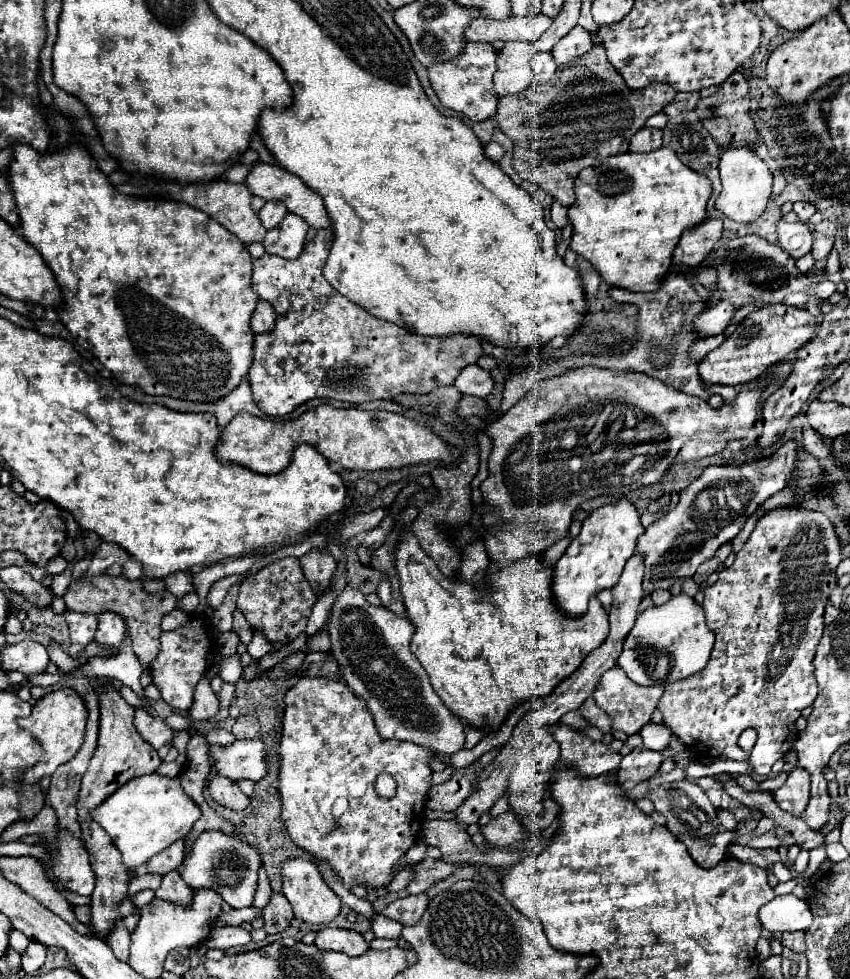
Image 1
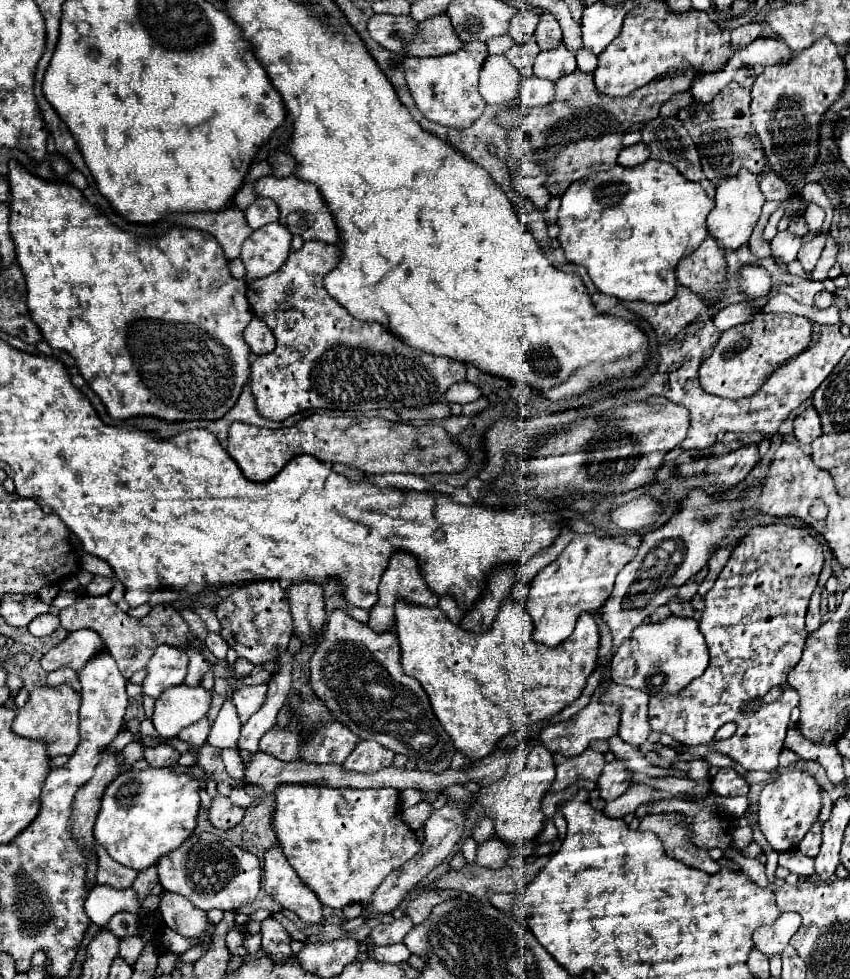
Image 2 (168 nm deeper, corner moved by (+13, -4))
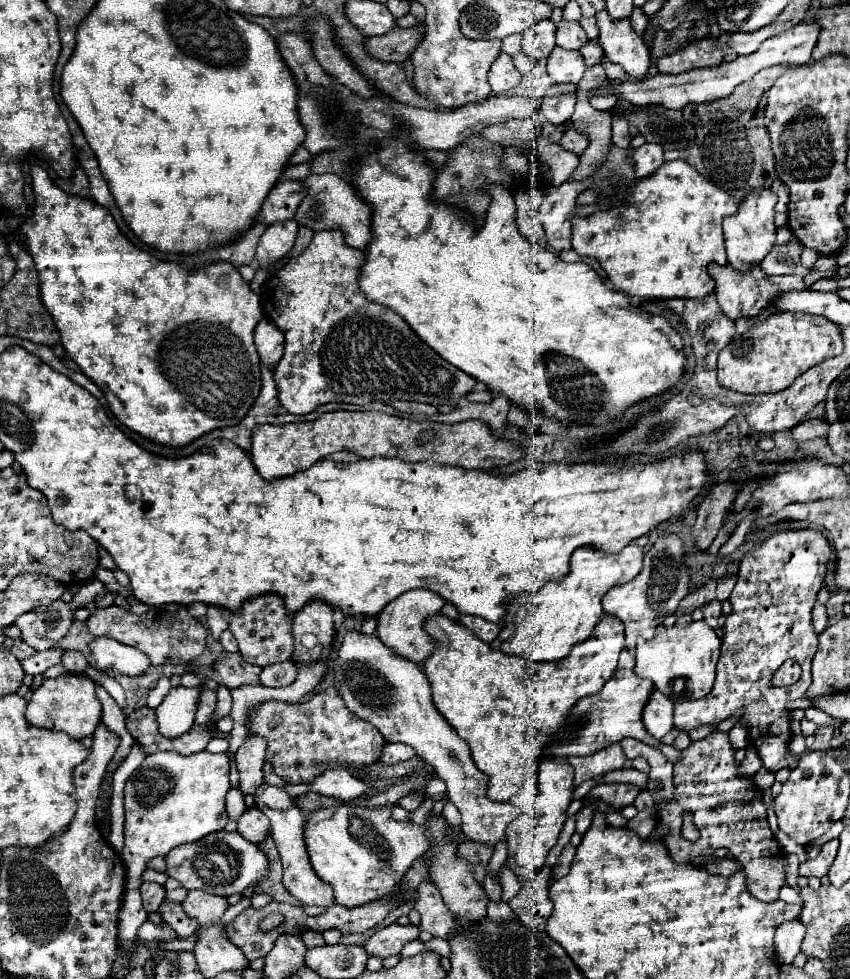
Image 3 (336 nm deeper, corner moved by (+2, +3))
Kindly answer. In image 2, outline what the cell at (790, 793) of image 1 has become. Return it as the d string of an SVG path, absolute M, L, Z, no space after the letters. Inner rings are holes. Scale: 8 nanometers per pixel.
M789 769L783 775L779 775L779 779L765 785L765 789L759 795L757 805L759 805L759 811L757 811L759 827L763 835L767 837L769 845L777 853L785 853L785 851L797 849L797 843L801 843L809 827L813 827L813 823L819 819L821 805L823 805L821 787L815 781L815 777L809 775L807 771Z

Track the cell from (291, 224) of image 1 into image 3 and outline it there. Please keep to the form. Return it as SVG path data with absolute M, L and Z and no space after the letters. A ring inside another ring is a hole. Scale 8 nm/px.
M294 220L270 224L266 232L260 236L260 242L256 246L254 264L266 270L274 266L276 262L280 262L284 256L288 256L290 250L294 248L296 232L298 232L298 224Z

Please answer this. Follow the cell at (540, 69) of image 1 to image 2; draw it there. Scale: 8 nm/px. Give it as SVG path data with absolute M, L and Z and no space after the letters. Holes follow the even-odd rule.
M531 77L523 81L521 93L519 93L519 103L527 109L535 107L545 107L555 101L555 87L553 81L545 81L539 77Z

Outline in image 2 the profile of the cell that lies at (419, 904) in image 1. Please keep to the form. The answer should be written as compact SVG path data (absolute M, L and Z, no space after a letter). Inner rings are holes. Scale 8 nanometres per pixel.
M405 915L403 919L395 919L393 923L379 923L369 939L373 941L373 945L393 945L393 943L401 943L405 939L405 935L409 933L409 929L413 929L413 923L409 919L409 915Z

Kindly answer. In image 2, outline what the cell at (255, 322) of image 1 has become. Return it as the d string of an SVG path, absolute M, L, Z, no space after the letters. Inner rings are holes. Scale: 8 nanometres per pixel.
M253 317L251 323L247 325L247 329L245 329L245 341L251 347L253 355L267 355L267 353L271 353L275 349L275 337L273 337L273 333L257 317Z

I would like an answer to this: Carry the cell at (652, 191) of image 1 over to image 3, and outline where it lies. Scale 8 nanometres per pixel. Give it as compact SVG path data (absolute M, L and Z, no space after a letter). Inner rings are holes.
M684 160L664 162L654 174L646 178L626 180L612 176L598 188L586 188L576 200L576 208L590 204L606 204L606 210L596 210L590 216L574 214L572 220L572 248L580 256L594 256L604 268L614 290L626 292L628 296L638 296L642 300L666 300L666 298L704 298L714 292L714 280L708 276L706 266L710 262L726 264L722 218L736 212L738 202L728 196L722 188L716 188L710 180L696 172Z

